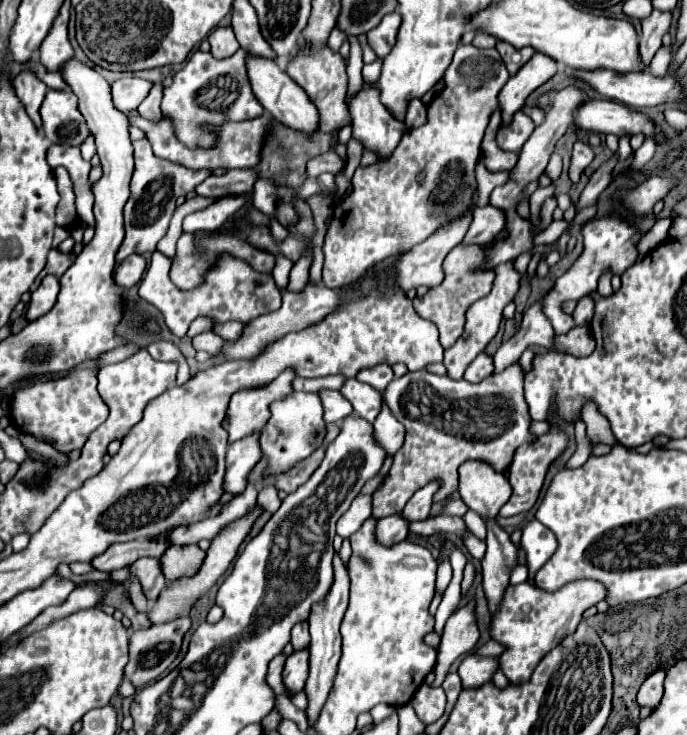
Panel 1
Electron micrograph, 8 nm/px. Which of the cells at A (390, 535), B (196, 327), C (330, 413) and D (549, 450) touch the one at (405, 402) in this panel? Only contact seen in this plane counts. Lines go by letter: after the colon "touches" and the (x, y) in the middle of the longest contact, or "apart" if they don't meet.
A: touches (390, 515)
B: apart
C: apart
D: touches (515, 450)

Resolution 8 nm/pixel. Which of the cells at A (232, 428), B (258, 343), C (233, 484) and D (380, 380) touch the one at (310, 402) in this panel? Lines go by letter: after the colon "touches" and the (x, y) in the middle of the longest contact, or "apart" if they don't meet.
A: touches (270, 409)
B: apart
C: touches (259, 444)
D: apart

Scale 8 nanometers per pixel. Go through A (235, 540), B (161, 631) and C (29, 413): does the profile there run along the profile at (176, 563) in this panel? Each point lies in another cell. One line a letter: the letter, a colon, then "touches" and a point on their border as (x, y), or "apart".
A: touches (192, 573)
B: apart
C: apart

